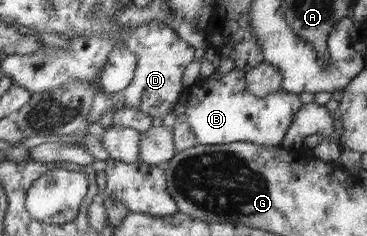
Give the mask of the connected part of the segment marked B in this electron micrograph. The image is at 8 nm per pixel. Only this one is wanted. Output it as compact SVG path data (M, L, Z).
M234 68L228 73L213 72L185 87L174 107L179 122L188 123L201 145L251 142L265 147L278 146L295 114L302 108L299 95L283 91L257 97L246 88L246 72Z

